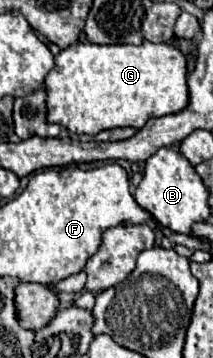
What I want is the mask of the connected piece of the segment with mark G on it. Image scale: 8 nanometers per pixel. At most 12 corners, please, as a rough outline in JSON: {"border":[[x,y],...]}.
{"border":[[73,44],[49,122],[95,136],[189,104],[171,44]]}

